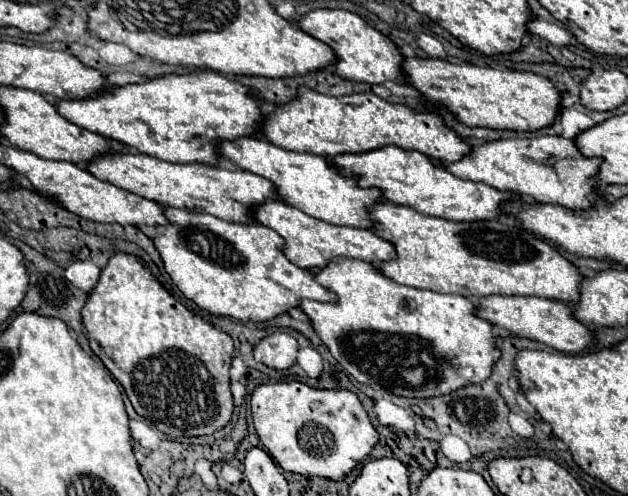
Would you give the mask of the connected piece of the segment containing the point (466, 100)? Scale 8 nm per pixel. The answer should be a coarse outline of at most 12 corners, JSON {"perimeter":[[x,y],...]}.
{"perimeter":[[407,57],[409,85],[471,127],[539,131],[543,75]]}

